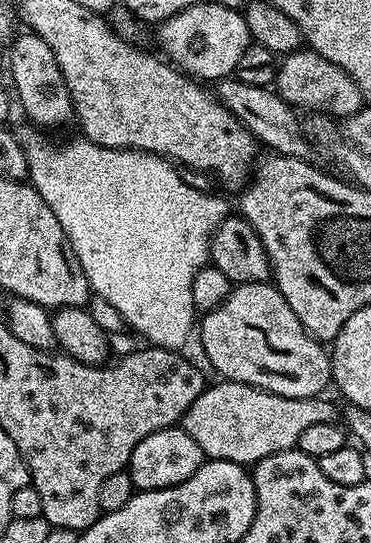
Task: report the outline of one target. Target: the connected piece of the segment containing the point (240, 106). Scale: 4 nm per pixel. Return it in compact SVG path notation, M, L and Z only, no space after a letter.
M227 77L217 84L216 94L218 100L236 116L242 124L253 133L255 140L262 143L271 152L296 157L297 159L309 160L310 143L298 124L299 112L290 104L281 99L277 90L260 85L244 85L244 81L233 77Z

